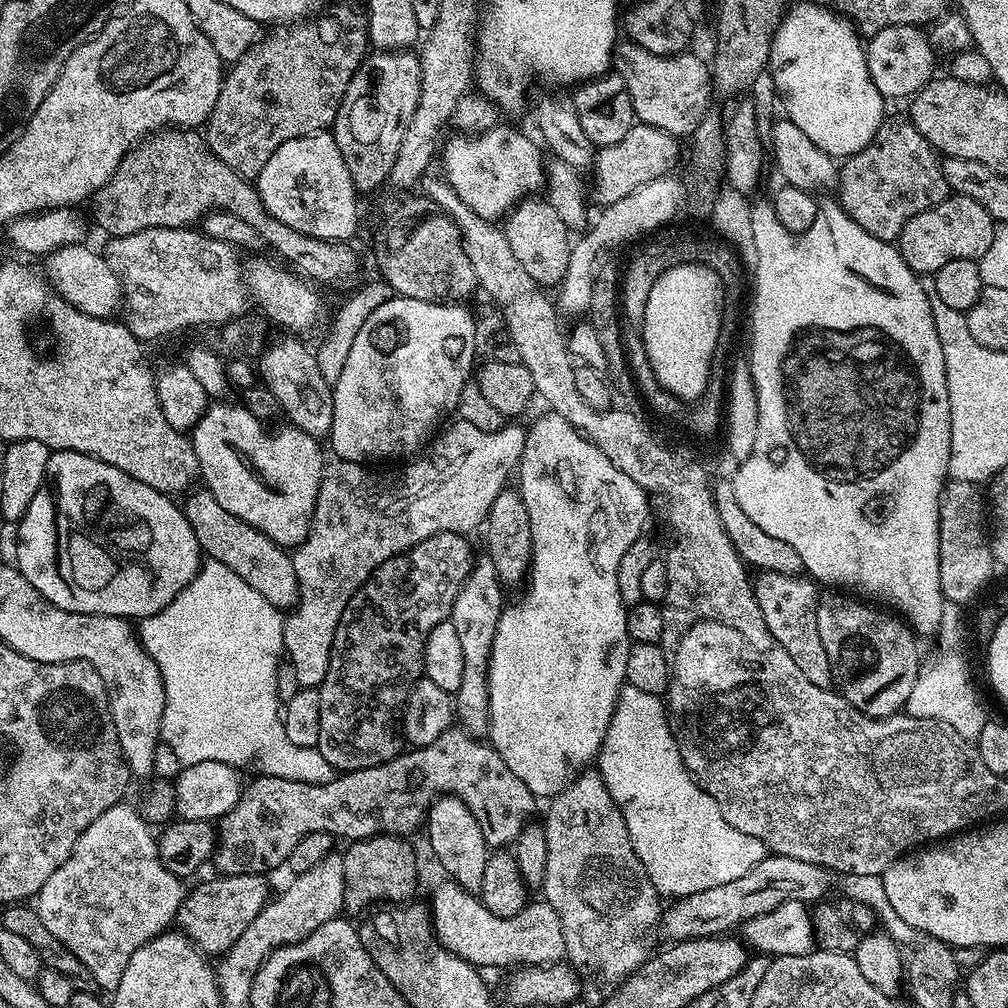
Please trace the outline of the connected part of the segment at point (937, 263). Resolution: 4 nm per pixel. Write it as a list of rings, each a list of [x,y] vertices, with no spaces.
[[[955,194],[949,195],[938,206],[926,209],[922,214],[910,218],[900,231],[898,247],[906,266],[918,274],[934,274],[946,266],[946,262],[954,262],[958,258],[979,262],[990,250],[990,242],[994,242],[997,221],[974,198],[966,198]]]

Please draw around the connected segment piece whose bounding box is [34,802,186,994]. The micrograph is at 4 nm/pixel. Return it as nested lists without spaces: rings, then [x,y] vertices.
[[[121,802],[110,806],[106,814],[98,814],[98,818],[86,826],[70,858],[46,878],[34,897],[38,918],[42,918],[50,934],[54,934],[54,938],[65,944],[70,954],[90,970],[97,989],[105,988],[108,994],[115,992],[118,982],[122,982],[122,974],[126,974],[134,950],[159,936],[175,921],[186,895],[185,881],[160,861],[156,842],[153,825],[145,821],[133,805],[131,808],[128,802]]]

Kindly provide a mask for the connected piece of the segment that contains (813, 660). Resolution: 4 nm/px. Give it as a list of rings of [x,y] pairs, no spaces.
[[[761,571],[759,575],[754,580],[754,591],[758,610],[762,610],[762,618],[766,622],[766,630],[770,630],[778,646],[782,646],[782,650],[786,650],[786,654],[794,658],[794,666],[798,666],[800,676],[806,678],[808,684],[819,688],[832,688],[830,662],[818,634],[817,585],[803,575],[791,576],[769,571]]]

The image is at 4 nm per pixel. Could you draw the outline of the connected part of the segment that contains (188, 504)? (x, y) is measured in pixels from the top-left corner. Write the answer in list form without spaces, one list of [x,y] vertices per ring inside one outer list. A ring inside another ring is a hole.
[[[203,486],[189,491],[183,497],[182,507],[186,522],[190,522],[190,530],[194,530],[194,538],[198,538],[201,553],[207,559],[230,566],[230,570],[234,570],[242,582],[254,586],[254,590],[258,590],[258,594],[262,594],[262,598],[266,598],[266,602],[275,608],[291,610],[296,607],[296,599],[300,596],[298,580],[294,574],[292,557],[285,549],[254,526],[242,522],[242,518],[234,518],[230,510],[218,506],[214,494],[210,494]]]

